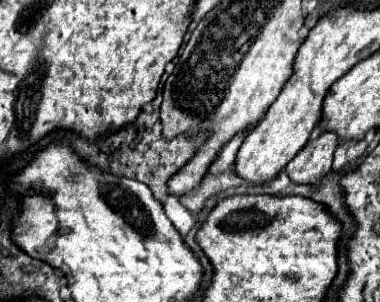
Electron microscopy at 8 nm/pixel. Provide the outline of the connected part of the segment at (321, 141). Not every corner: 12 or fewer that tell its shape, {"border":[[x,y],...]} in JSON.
{"border":[[323,131],[285,167],[293,183],[317,183],[331,171],[339,137]]}

